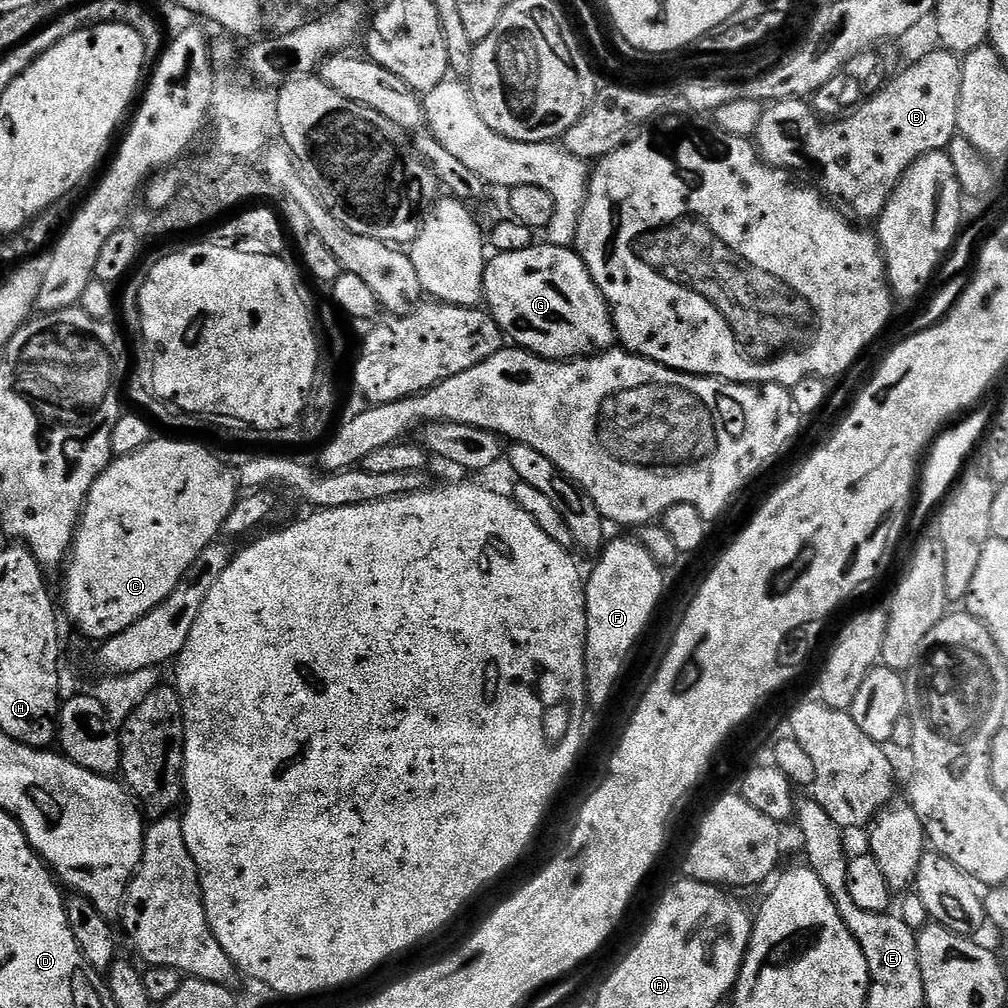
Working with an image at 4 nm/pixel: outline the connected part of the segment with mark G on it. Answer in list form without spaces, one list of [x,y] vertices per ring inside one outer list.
[[[547,242],[537,243],[526,250],[514,250],[514,254],[495,253],[484,265],[484,298],[483,303],[490,313],[492,320],[500,327],[501,332],[515,347],[525,348],[535,356],[542,356],[545,360],[575,360],[585,356],[595,356],[601,352],[609,351],[617,343],[616,327],[612,325],[612,312],[604,301],[604,296],[598,290],[594,278],[586,270],[582,258],[572,248],[559,248]]]

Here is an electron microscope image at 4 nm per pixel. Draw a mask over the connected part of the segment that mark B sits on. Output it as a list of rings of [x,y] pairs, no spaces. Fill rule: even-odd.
[[[939,51],[926,53],[901,76],[893,75],[876,95],[868,97],[863,104],[847,114],[833,119],[836,120],[833,124],[823,124],[820,121],[823,119],[817,115],[811,103],[804,100],[778,100],[767,105],[754,137],[757,152],[771,168],[779,168],[789,174],[801,172],[804,176],[813,176],[816,179],[815,187],[825,197],[833,201],[841,200],[836,202],[843,205],[857,221],[879,221],[892,191],[898,186],[908,167],[926,154],[945,151],[953,136],[957,135],[956,115],[962,60],[955,52]]]

